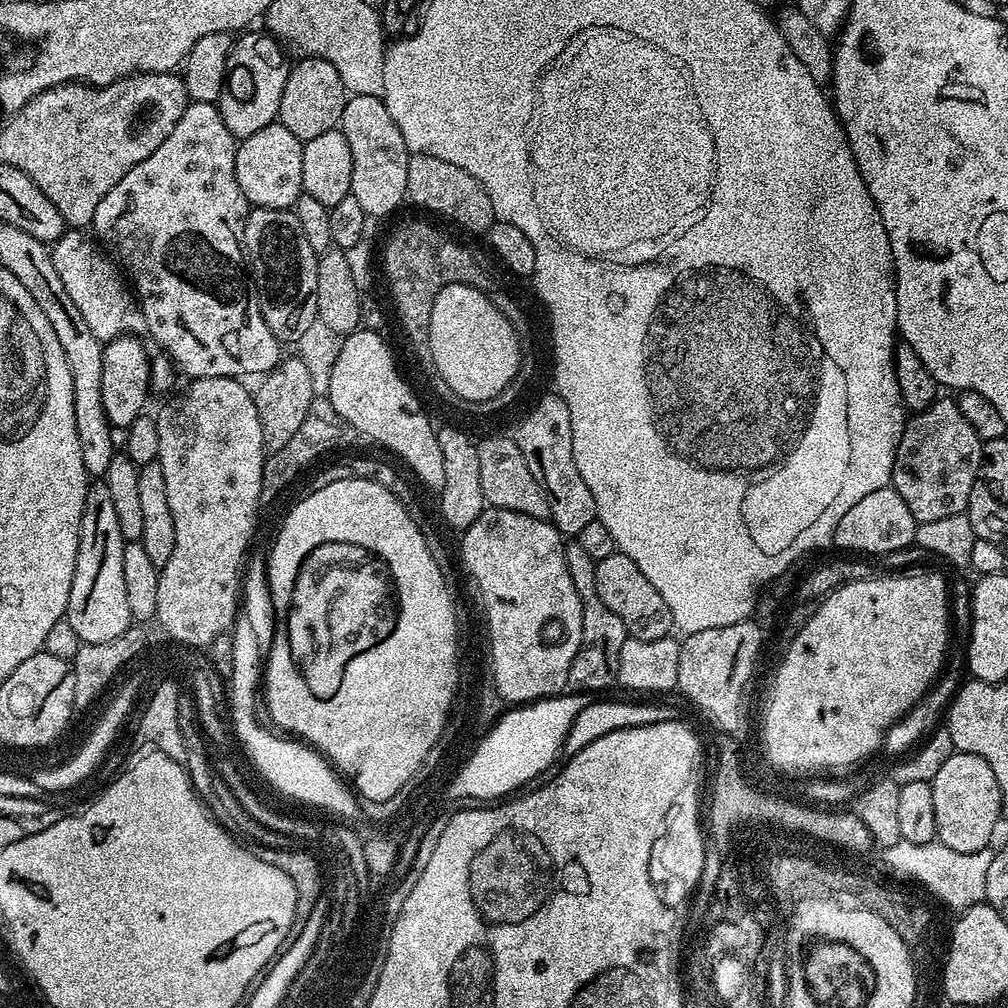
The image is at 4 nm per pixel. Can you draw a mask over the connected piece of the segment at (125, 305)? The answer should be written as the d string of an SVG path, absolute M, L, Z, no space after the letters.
M65 230L51 245L50 251L54 270L58 270L58 278L62 278L62 287L66 294L70 294L74 306L78 306L94 338L107 342L117 340L119 336L136 336L145 331L144 315L133 289L126 283L121 269L87 231Z

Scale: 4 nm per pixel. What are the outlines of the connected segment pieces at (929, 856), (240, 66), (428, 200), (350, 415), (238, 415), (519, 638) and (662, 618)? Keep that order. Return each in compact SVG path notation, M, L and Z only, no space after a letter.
M900 839L894 846L883 849L882 863L888 872L890 870L900 876L909 876L910 879L917 880L922 887L929 888L946 907L963 910L973 908L984 900L986 870L990 870L992 853L991 847L962 854L939 842L915 844Z
M252 31L235 37L226 62L228 77L224 79L218 101L226 130L230 130L230 134L237 138L254 134L254 130L262 130L262 126L273 123L279 117L282 86L286 86L288 77L289 65L284 64L284 56L280 53L281 41L267 31Z
M421 152L409 155L406 190L409 201L413 200L418 207L425 208L436 216L445 216L446 219L461 224L468 232L487 233L488 227L497 221L494 206L490 206L490 194L486 194L474 174L466 174L466 170L454 166L454 162L442 162L442 158Z
M364 331L350 332L343 337L334 372L330 374L327 400L342 418L346 418L346 422L350 422L350 426L360 431L361 437L384 434L384 438L404 438L405 465L411 460L432 460L432 456L442 458L437 429L428 420L421 397L413 392L401 369L400 372L396 369L398 360L388 349L389 341L379 331Z
M207 376L202 379L191 379L185 392L180 392L169 404L160 408L160 413L155 413L154 419L158 426L158 454L162 466L162 478L166 478L166 498L170 501L170 514L174 514L174 550L166 561L166 566L160 569L158 578L158 610L156 620L161 624L177 645L187 645L189 649L204 650L214 638L225 635L235 620L238 620L238 609L242 604L242 569L245 567L244 555L248 552L248 543L252 540L252 531L256 528L256 511L262 508L260 491L262 490L262 474L266 449L262 438L262 424L258 418L258 406L255 395L247 388L247 383L235 377Z
M488 506L470 527L463 529L462 536L464 536L464 541L460 544L459 559L464 560L468 569L474 573L476 591L482 594L484 608L490 614L492 673L496 676L498 690L504 692L504 696L509 699L512 706L531 704L533 700L544 700L547 696L561 695L568 688L570 666L574 662L582 642L582 602L578 598L578 590L574 590L574 582L570 582L570 570L566 570L565 541L562 539L560 531L548 520L530 518L526 514L518 514L514 510L502 510Z
M617 550L610 558L596 561L596 581L598 582L598 598L606 602L612 613L622 618L622 626L626 626L629 637L633 640L653 640L669 635L673 631L670 606L666 606L662 594L654 590L650 578L638 570L634 558L626 558L626 554Z

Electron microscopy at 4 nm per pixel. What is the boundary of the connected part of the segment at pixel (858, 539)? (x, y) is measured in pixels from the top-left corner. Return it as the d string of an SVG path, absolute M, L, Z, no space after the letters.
M891 486L882 490L874 490L874 494L866 494L838 522L834 537L835 547L845 548L845 553L869 552L872 556L884 556L887 552L900 552L903 548L912 548L916 539L916 519L914 514L902 502L902 494L898 494Z

